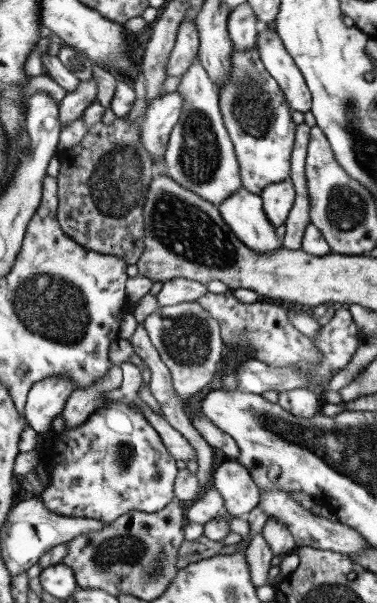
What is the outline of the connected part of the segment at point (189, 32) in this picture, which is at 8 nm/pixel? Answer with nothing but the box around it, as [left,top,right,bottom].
[166,23,198,77]

